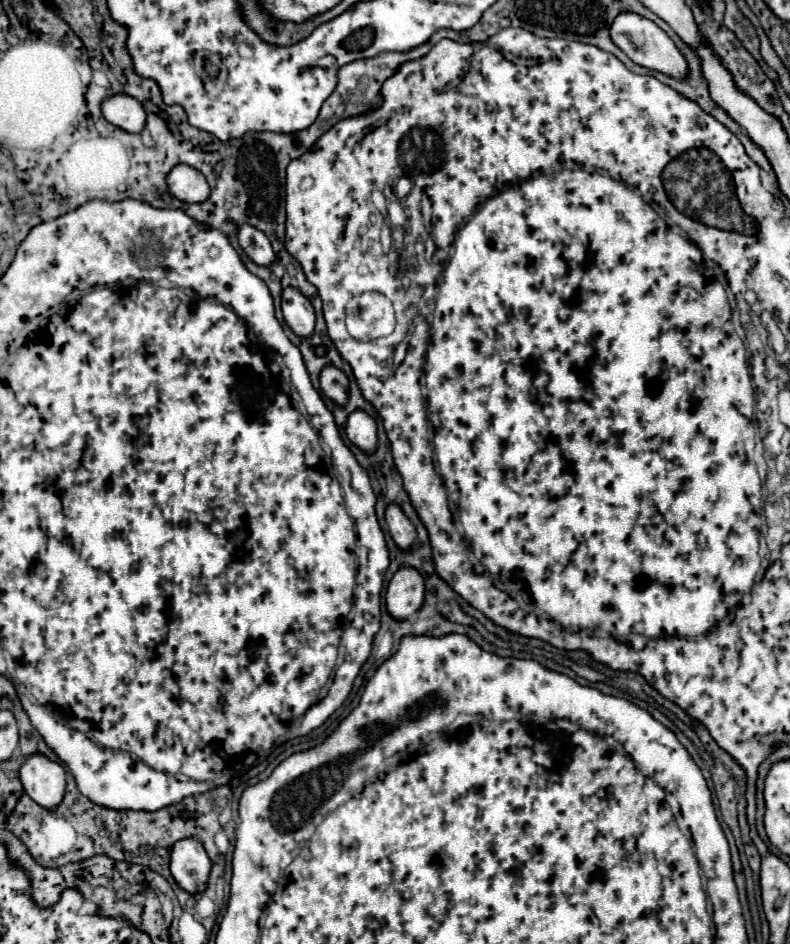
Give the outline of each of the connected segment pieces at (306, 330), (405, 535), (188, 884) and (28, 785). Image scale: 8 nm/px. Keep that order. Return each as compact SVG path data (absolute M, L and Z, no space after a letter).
M286 288L282 294L282 312L286 324L300 338L310 338L316 326L316 314L306 296L300 296L296 288Z
M390 504L386 508L386 522L388 522L388 530L392 540L396 542L396 546L400 550L410 550L414 540L416 540L416 528L412 526L412 522L404 516L404 512L400 510L400 506Z
M180 840L174 844L170 858L170 872L176 884L188 894L204 892L208 886L212 862L198 840Z
M34 754L20 768L20 780L26 794L46 810L58 808L66 792L66 772L60 764L50 762L42 754Z

